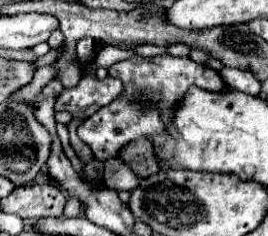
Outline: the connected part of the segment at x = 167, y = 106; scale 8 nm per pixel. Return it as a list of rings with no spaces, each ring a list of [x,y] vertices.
[[[157,55],[157,57],[131,57],[125,61],[119,61],[109,67],[111,77],[119,77],[123,81],[123,95],[117,99],[115,105],[107,105],[89,119],[81,121],[77,127],[77,135],[81,141],[85,141],[91,149],[95,159],[107,161],[111,157],[117,157],[117,151],[127,145],[133,139],[149,137],[167,131],[171,125],[175,103],[179,103],[181,95],[191,87],[197,85],[207,91],[223,91],[227,85],[219,77],[217,71],[213,71],[207,65],[195,63],[189,57],[171,57],[171,55]]]

